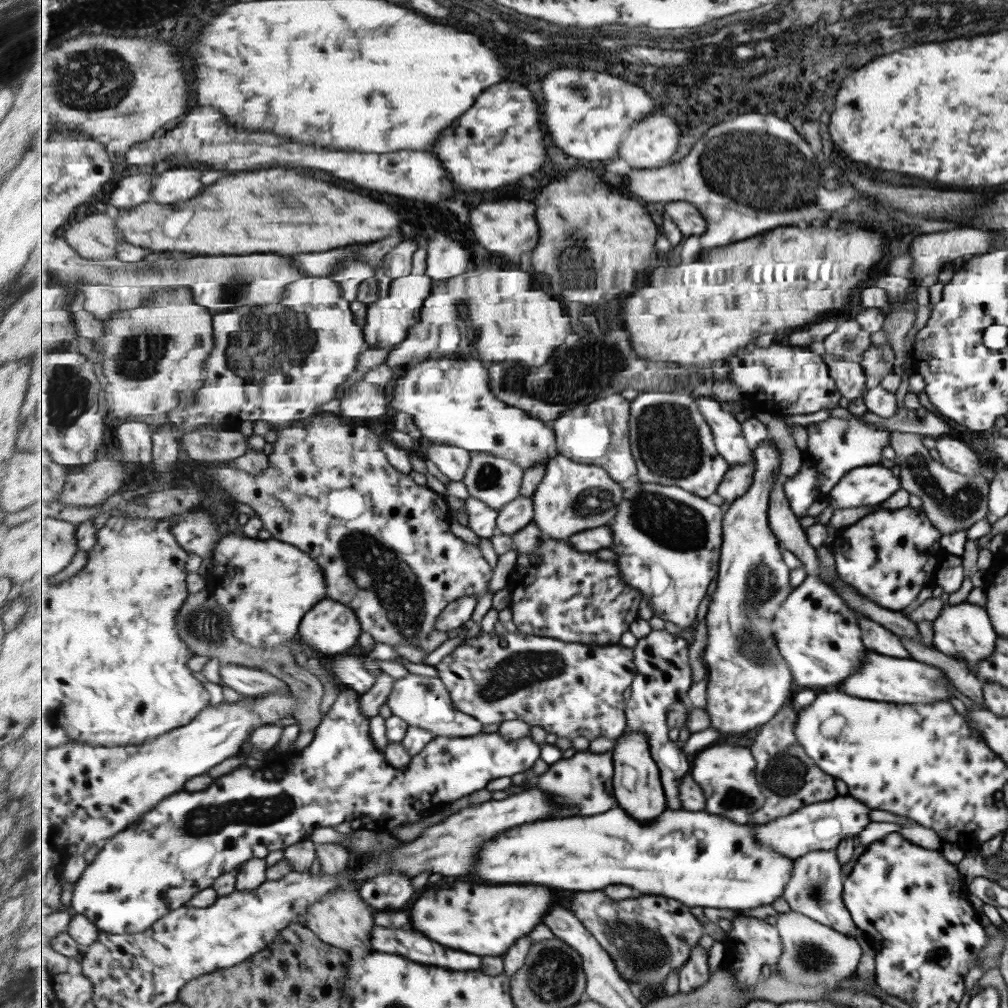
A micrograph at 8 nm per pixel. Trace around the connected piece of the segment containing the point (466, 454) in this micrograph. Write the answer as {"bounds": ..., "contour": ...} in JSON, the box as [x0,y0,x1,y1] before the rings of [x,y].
{"bounds":[426,443,471,482],"contour":[[[430,443],[426,456],[441,473],[455,482],[462,482],[471,464],[471,451],[447,443]]]}

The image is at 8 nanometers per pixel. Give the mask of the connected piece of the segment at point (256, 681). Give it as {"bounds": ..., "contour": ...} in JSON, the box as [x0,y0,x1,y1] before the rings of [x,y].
{"bounds":[221,664,289,697],"contour":[[[239,664],[221,665],[222,682],[237,692],[249,696],[259,697],[275,691],[287,691],[289,684],[273,672],[265,672],[259,668],[247,668]]]}

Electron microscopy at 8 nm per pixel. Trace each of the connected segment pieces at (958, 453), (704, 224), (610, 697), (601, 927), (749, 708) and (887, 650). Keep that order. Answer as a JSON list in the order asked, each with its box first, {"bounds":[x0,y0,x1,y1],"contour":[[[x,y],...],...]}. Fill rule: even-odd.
[{"bounds":[934,435,986,475],"contour":[[[952,435],[936,437],[934,449],[939,454],[941,465],[959,474],[975,475],[986,466],[979,455]]]},{"bounds":[667,202,708,238],"contour":[[[673,202],[667,206],[667,214],[673,223],[682,231],[685,238],[703,237],[708,231],[708,222],[698,208],[689,202]]]},{"bounds":[434,629,638,744],"contour":[[[518,629],[505,635],[479,631],[476,636],[463,640],[434,668],[446,684],[457,710],[477,718],[483,725],[501,725],[514,719],[530,726],[538,725],[546,733],[556,735],[562,744],[569,744],[575,738],[587,738],[592,742],[601,736],[617,740],[627,732],[623,694],[632,686],[638,672],[634,647],[567,643],[557,638],[527,635]]]},{"bounds":[571,892,706,994],"contour":[[[579,892],[573,896],[571,911],[581,919],[581,922],[599,940],[601,946],[611,954],[619,973],[623,979],[630,982],[636,994],[641,994],[643,989],[651,984],[661,984],[671,972],[679,972],[681,967],[691,958],[691,951],[699,944],[701,936],[705,933],[706,923],[697,919],[692,908],[661,895],[642,894],[637,898],[627,900],[613,900],[605,892]]]},{"bounds":[701,439,795,737],"contour":[[[767,439],[754,450],[754,459],[757,470],[751,488],[732,505],[726,507],[723,521],[725,554],[721,556],[719,588],[715,592],[711,610],[707,614],[709,638],[701,654],[707,669],[707,713],[711,718],[711,727],[723,737],[744,735],[751,730],[757,731],[770,723],[787,703],[795,699],[795,696],[791,696],[791,688],[795,684],[791,664],[783,658],[779,646],[775,644],[778,637],[775,636],[774,630],[775,615],[778,614],[779,607],[783,606],[783,601],[786,601],[794,590],[789,582],[790,565],[786,563],[782,545],[779,544],[779,538],[775,536],[770,524],[771,492],[774,491],[777,476],[781,474],[783,451],[777,447],[777,443]]]},{"bounds":[858,616,910,658],"contour":[[[865,616],[858,619],[858,624],[862,632],[863,646],[867,650],[873,650],[873,652],[879,652],[879,654],[892,657],[910,658],[897,635],[883,630],[881,625],[869,620]]]}]

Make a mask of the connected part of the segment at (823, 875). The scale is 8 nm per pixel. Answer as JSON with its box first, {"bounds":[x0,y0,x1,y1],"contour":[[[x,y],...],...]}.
{"bounds":[784,851,860,939],"contour":[[[835,851],[807,852],[795,861],[795,870],[787,883],[784,894],[791,911],[799,912],[823,926],[827,926],[843,935],[855,939],[860,934],[851,920],[849,911],[843,904],[841,896],[843,876],[841,863],[837,861]]]}

